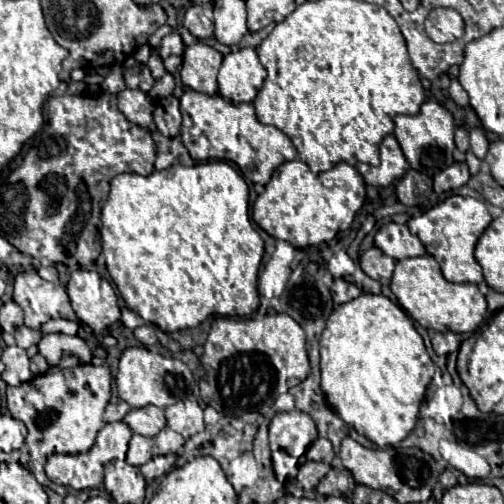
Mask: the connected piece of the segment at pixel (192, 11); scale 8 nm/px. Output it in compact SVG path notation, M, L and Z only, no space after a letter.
M193 5L187 9L185 19L183 19L183 27L195 37L195 39L207 39L213 35L213 17L211 11L201 7L201 5Z

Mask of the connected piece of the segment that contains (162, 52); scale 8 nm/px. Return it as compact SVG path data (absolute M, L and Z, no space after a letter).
M171 33L167 37L163 37L163 41L155 47L155 53L165 59L169 55L181 55L183 53L183 41L181 41L181 35L179 33Z

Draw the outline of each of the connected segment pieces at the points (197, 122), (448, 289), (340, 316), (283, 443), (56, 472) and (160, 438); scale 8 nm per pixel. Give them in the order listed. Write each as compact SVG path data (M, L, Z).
M185 91L185 95L181 97L181 113L181 141L193 159L219 159L235 163L241 169L243 177L253 183L265 185L281 163L293 161L297 157L297 151L285 133L281 133L273 125L263 125L257 121L251 103L235 105L221 95Z
M431 255L421 257L409 257L401 259L395 265L393 277L391 277L391 291L395 293L399 305L425 329L435 329L441 333L473 333L487 311L485 297L477 289L477 285L461 285L461 283L449 283L439 263Z
M363 293L361 297L339 305L327 319L327 327L321 335L321 389L327 403L335 413L351 425L357 433L369 437L375 445L397 445L415 427L421 401L427 385L431 383L435 365L423 345L421 335L415 331L407 313L383 295Z
M277 413L269 423L269 443L272 451L285 449L289 455L301 457L315 439L317 427L307 413Z
M115 421L115 423L107 423L99 435L97 435L97 441L95 445L87 451L87 453L77 453L77 455L51 455L47 459L47 465L45 465L45 473L47 477L57 483L57 485L65 485L65 487L71 487L75 491L81 491L81 489L95 489L103 483L103 465L113 461L113 459L125 459L125 453L127 453L127 443L131 439L131 429L123 423L123 421Z
M165 427L159 435L155 435L155 443L157 443L161 455L167 455L167 453L177 453L179 455L183 451L185 439L177 431Z

